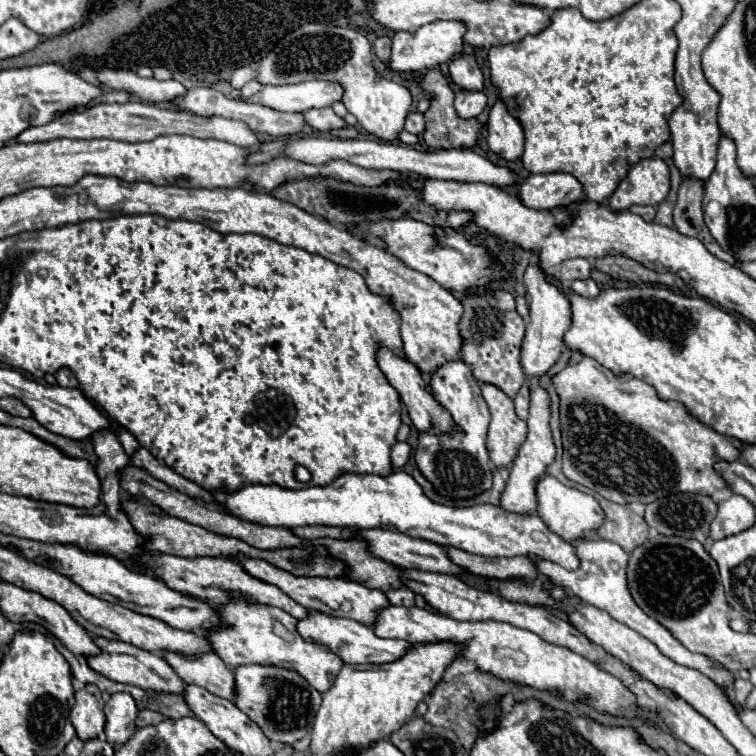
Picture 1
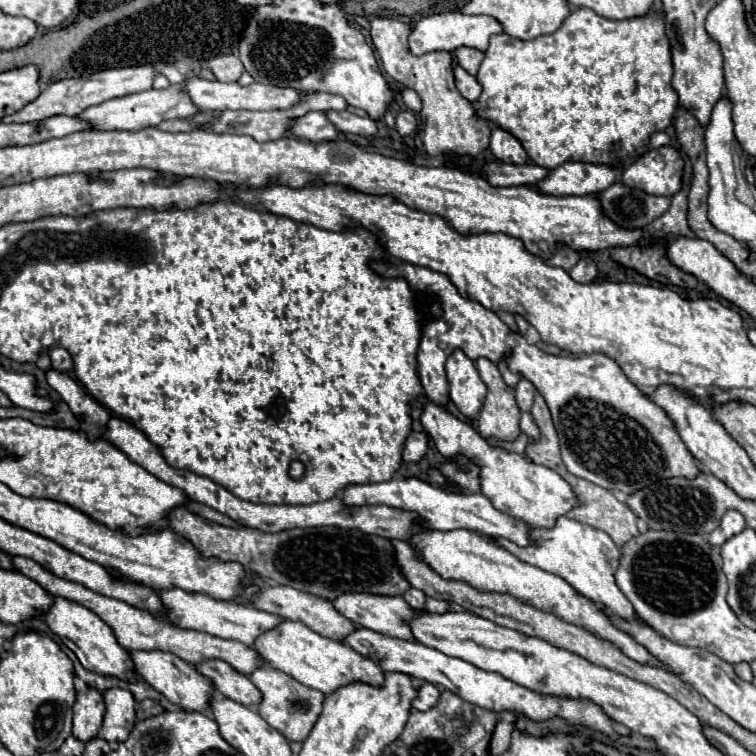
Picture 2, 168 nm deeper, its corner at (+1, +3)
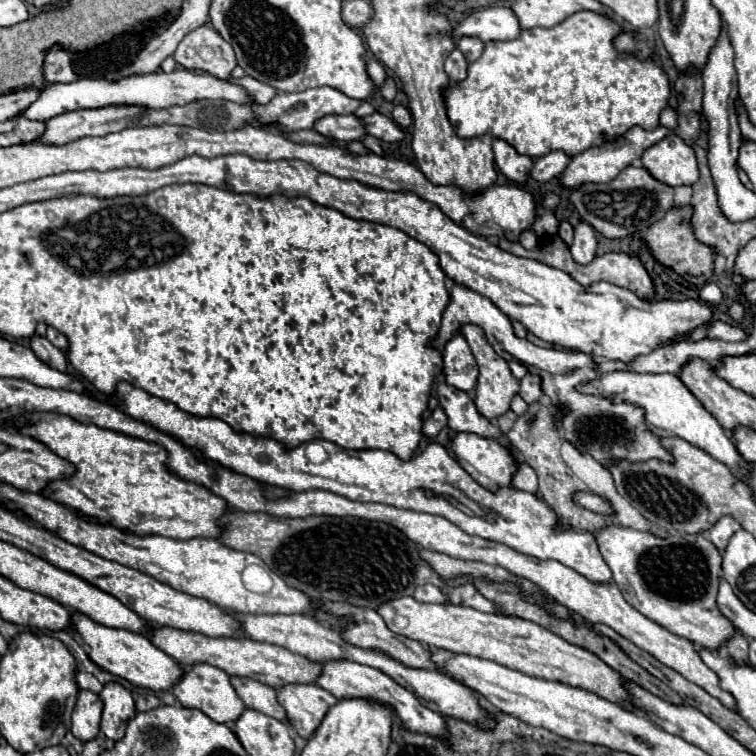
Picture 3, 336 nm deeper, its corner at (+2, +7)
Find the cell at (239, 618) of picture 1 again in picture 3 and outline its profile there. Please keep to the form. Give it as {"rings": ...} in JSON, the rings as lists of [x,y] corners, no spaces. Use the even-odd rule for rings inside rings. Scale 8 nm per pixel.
{"rings":[[[335,659],[335,661],[319,661],[321,665],[321,675],[315,679],[315,685],[319,685],[321,689],[329,691],[331,695],[335,695],[337,699],[343,697],[369,697],[375,701],[381,701],[385,705],[391,705],[395,709],[397,719],[409,729],[409,731],[417,731],[417,733],[427,733],[427,735],[437,735],[437,737],[445,737],[445,719],[427,709],[415,695],[411,695],[407,689],[403,689],[399,683],[395,683],[389,675],[385,675],[383,671],[369,667],[369,665],[361,665],[361,663],[353,663],[347,659]]]}

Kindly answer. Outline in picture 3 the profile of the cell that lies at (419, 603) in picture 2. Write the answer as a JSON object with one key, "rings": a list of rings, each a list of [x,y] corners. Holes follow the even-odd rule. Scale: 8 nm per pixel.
{"rings":[[[431,583],[417,587],[415,593],[413,593],[413,597],[417,601],[421,601],[421,603],[447,603],[447,597],[441,593],[441,589],[435,587],[435,585],[431,585]]]}

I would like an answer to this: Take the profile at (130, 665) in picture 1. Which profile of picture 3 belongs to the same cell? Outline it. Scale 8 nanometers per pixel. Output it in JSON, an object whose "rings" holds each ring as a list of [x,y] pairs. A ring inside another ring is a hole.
{"rings":[[[195,663],[191,667],[187,667],[179,679],[179,683],[173,685],[173,695],[177,697],[177,701],[183,707],[193,707],[203,711],[207,717],[211,717],[217,723],[227,723],[231,725],[241,711],[245,709],[245,703],[239,699],[239,695],[235,693],[235,689],[229,683],[229,675],[225,671],[221,671],[219,667],[207,665],[207,663]]]}

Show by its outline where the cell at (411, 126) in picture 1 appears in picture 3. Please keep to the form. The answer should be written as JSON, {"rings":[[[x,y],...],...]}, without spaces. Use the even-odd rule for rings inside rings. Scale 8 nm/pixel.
{"rings":[[[397,105],[397,107],[393,109],[393,121],[395,121],[399,127],[403,127],[403,129],[407,129],[407,127],[413,123],[409,109],[403,107],[403,105]]]}

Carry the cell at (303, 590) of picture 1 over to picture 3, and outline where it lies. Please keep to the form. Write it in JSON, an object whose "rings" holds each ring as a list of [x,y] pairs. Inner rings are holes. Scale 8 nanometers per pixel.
{"rings":[[[413,597],[391,599],[387,603],[381,603],[375,611],[383,617],[385,625],[393,633],[415,639],[427,647],[437,647],[437,649],[447,649],[451,653],[491,659],[499,665],[521,671],[525,675],[533,675],[533,677],[547,679],[547,681],[559,681],[559,683],[567,683],[567,685],[573,685],[585,691],[593,691],[601,695],[603,699],[623,705],[625,709],[633,709],[629,707],[625,699],[625,689],[621,687],[623,679],[621,675],[617,675],[617,671],[605,665],[591,651],[561,639],[559,635],[551,633],[549,629],[537,623],[531,623],[519,617],[483,613],[483,611],[477,611],[471,607],[459,607],[459,605],[417,603]],[[395,617],[405,617],[407,625],[395,625]]]}

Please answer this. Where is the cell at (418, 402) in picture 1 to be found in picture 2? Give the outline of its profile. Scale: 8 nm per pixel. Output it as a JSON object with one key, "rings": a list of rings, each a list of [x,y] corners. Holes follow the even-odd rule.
{"rings":[[[428,401],[420,421],[424,425],[424,431],[434,439],[438,451],[444,457],[464,457],[480,469],[480,491],[492,501],[498,511],[520,519],[532,527],[552,527],[556,523],[556,517],[566,515],[578,503],[570,485],[556,471],[526,461],[518,453],[510,453],[502,447],[490,445],[474,427],[456,419],[440,405]]]}

